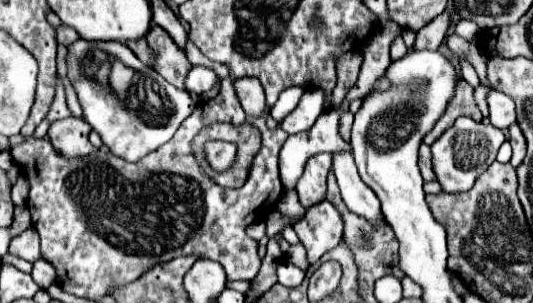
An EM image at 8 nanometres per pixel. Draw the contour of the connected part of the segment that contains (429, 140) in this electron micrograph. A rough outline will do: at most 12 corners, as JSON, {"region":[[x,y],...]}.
{"region":[[459,80],[445,114],[425,136],[433,144],[459,116],[481,120],[473,88]]}

